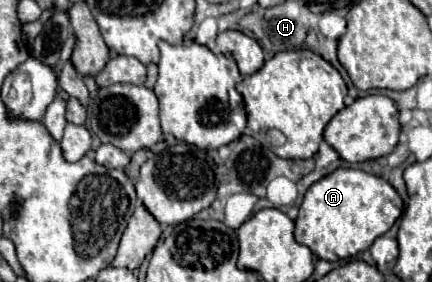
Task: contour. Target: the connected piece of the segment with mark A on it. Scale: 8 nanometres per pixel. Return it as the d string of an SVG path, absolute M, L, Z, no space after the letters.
M336 169L306 191L294 237L324 261L344 261L368 249L376 237L384 235L402 215L402 209L400 195L386 179L360 169Z

